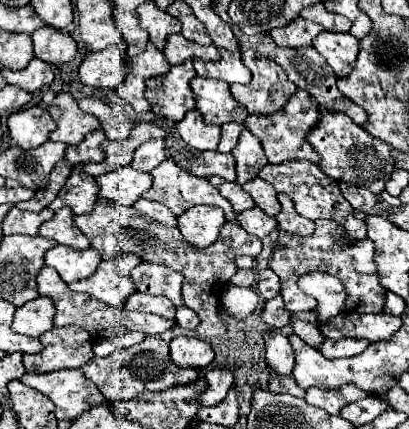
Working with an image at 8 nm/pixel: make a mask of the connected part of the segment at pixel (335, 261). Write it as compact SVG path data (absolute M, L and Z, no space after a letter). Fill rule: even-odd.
M320 219L316 221L316 231L312 237L292 237L286 233L278 233L278 241L282 243L282 249L272 253L270 265L274 273L280 277L282 295L284 299L294 299L298 287L292 287L298 283L300 275L306 275L310 271L330 271L330 275L338 277L348 293L346 307L350 311L358 313L380 313L383 311L386 298L386 289L380 285L376 275L376 265L372 261L374 257L374 243L370 239L354 241L352 245L344 243L344 229L340 229L334 221Z

